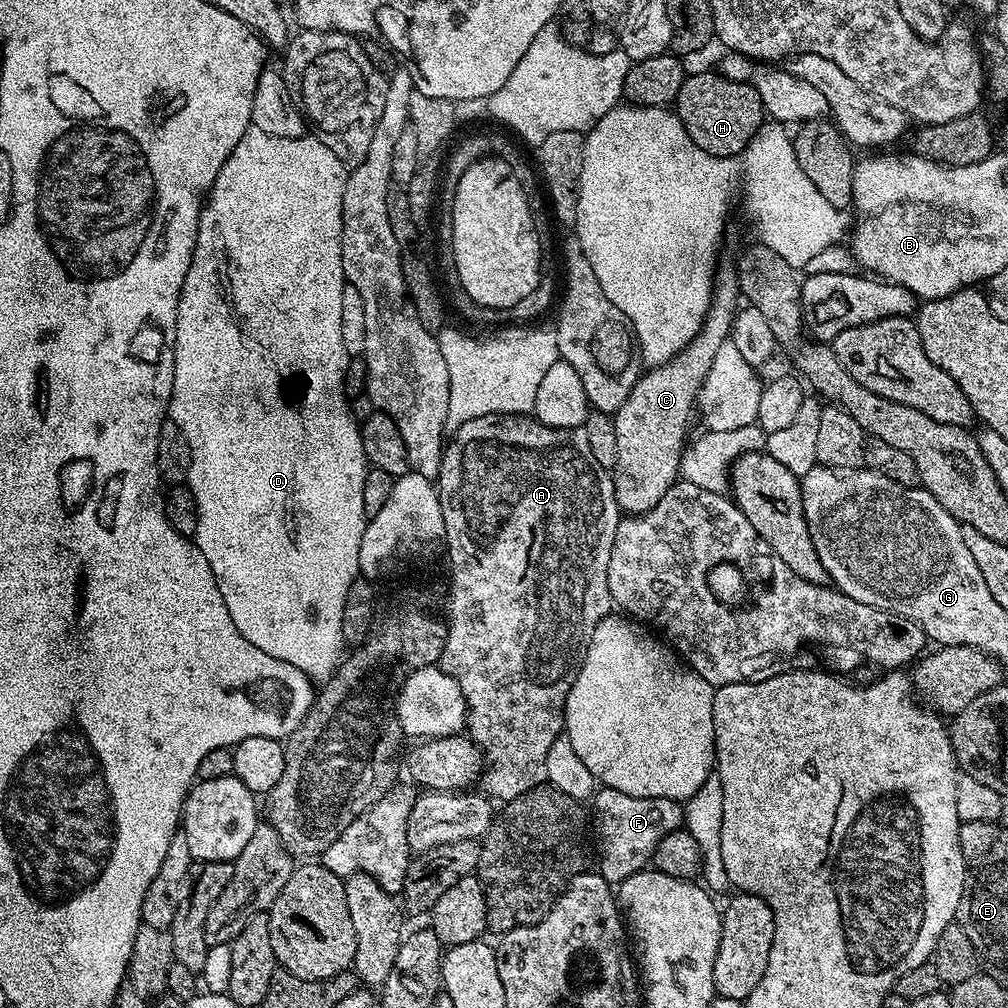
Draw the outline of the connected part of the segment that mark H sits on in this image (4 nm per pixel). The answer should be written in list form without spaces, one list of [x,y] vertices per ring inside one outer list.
[[[716,70],[685,75],[674,111],[686,134],[690,134],[692,141],[711,156],[740,156],[766,122],[758,90],[749,84],[734,82]]]

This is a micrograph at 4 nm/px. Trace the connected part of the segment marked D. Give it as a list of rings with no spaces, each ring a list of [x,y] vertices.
[[[248,127],[246,134],[234,146],[230,158],[218,170],[214,186],[206,193],[206,203],[200,210],[198,238],[194,254],[190,258],[190,270],[186,270],[186,282],[182,282],[178,314],[176,315],[176,341],[174,342],[174,386],[168,403],[168,416],[186,434],[190,442],[192,461],[186,481],[198,506],[198,526],[195,542],[198,550],[206,554],[210,570],[218,582],[222,602],[238,626],[238,634],[246,642],[258,646],[262,654],[288,662],[302,670],[313,682],[323,682],[340,667],[346,652],[342,634],[342,610],[346,606],[346,594],[360,576],[358,546],[362,546],[362,534],[366,517],[362,506],[362,482],[370,467],[362,450],[360,424],[349,408],[344,394],[343,376],[346,374],[349,354],[342,346],[342,290],[346,283],[342,270],[342,194],[348,172],[346,165],[315,135],[305,134],[299,140],[274,138],[274,134],[262,134],[262,130]]]

